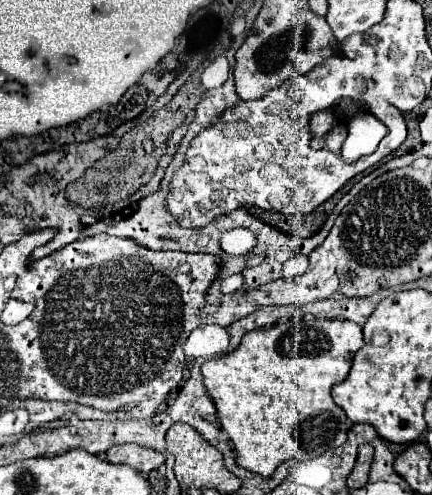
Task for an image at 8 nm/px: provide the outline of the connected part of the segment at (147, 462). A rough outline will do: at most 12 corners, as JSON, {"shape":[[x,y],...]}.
{"shape":[[112,445],[110,463],[126,463],[144,477],[164,463],[162,453],[142,445]]}

